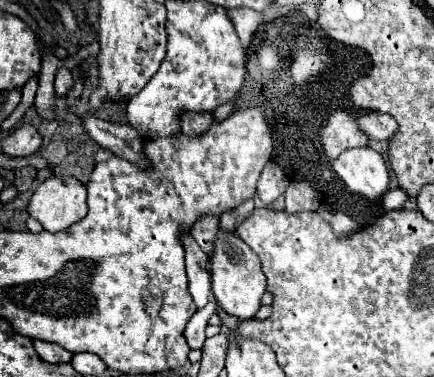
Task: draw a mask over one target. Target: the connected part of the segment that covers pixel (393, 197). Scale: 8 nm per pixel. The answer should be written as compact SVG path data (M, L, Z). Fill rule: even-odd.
M394 189L394 191L388 191L382 199L382 213L388 213L388 211L394 211L394 209L402 209L404 201L408 199L408 195L404 195L402 189Z

